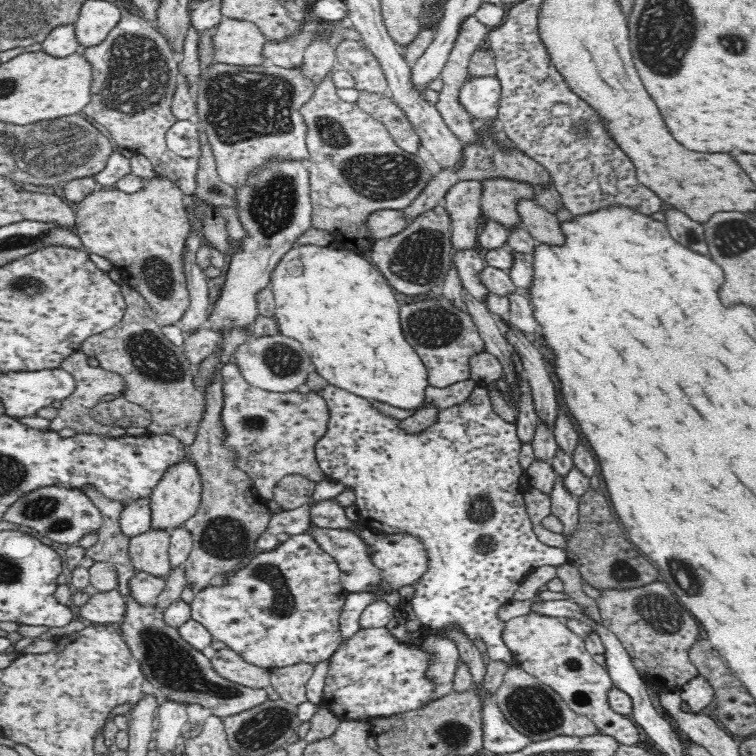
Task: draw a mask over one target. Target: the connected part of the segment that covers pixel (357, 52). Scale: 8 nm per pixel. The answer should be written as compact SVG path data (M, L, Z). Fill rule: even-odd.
M343 40L335 47L337 68L350 71L354 88L374 94L389 94L387 80L377 58L360 41Z

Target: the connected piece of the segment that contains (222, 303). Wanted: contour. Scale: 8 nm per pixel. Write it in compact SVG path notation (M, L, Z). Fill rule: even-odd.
M266 158L264 164L256 170L250 170L246 176L246 182L238 188L234 188L234 211L246 231L246 236L236 240L236 248L230 254L230 264L226 274L226 280L221 293L214 302L214 307L207 316L208 327L212 331L226 336L236 329L240 331L252 330L256 317L259 315L257 296L270 283L270 274L280 258L295 246L296 240L301 234L312 227L313 206L310 198L310 179L305 161L293 158Z

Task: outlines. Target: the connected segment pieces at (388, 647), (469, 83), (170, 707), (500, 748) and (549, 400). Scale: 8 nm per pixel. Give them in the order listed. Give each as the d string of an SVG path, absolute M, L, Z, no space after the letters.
M385 627L360 628L356 633L346 636L330 656L320 704L346 721L368 721L422 708L432 702L437 685L432 681L433 678L427 676L434 659L435 654L425 650L421 644L399 641Z
M470 77L460 88L458 101L475 124L496 118L500 97L501 86L497 77Z
M162 698L157 710L154 749L162 755L176 748L176 738L182 736L188 724L186 708L189 704L181 700Z
M483 698L483 748L488 755L522 750L531 738L518 732L502 714L494 698Z
M500 319L498 322L502 334L521 360L523 372L531 387L539 423L545 424L554 433L559 416L558 400L556 400L554 382L552 382L550 374L546 372L545 356L532 345L532 339L520 332L516 326L509 324L509 321L504 321L504 319Z

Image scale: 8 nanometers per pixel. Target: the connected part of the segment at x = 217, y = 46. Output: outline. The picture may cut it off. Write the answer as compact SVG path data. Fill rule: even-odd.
M224 18L212 34L212 55L215 62L234 66L267 64L262 48L267 39L252 22Z

